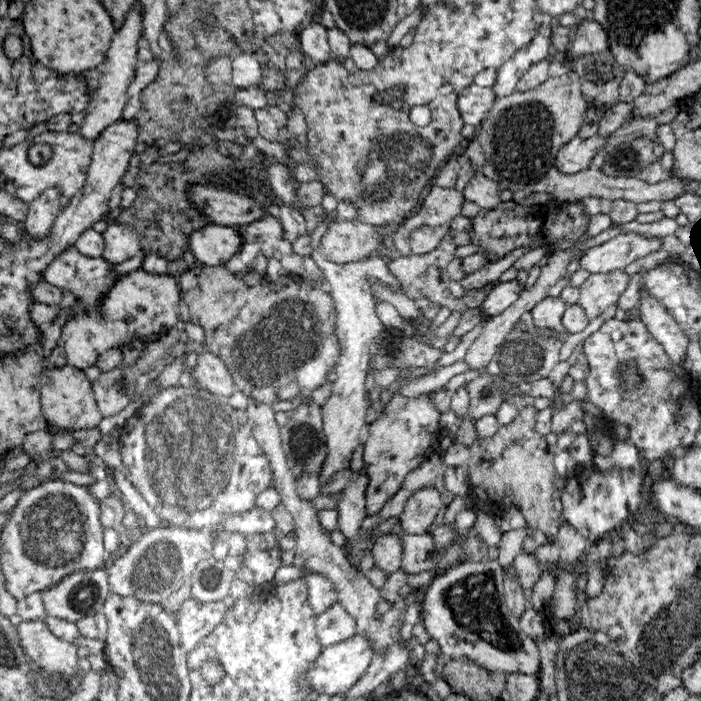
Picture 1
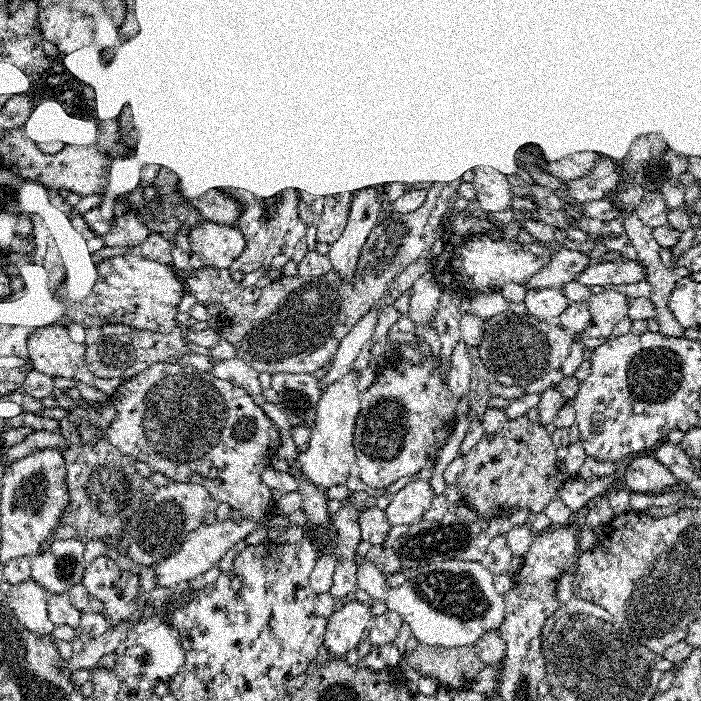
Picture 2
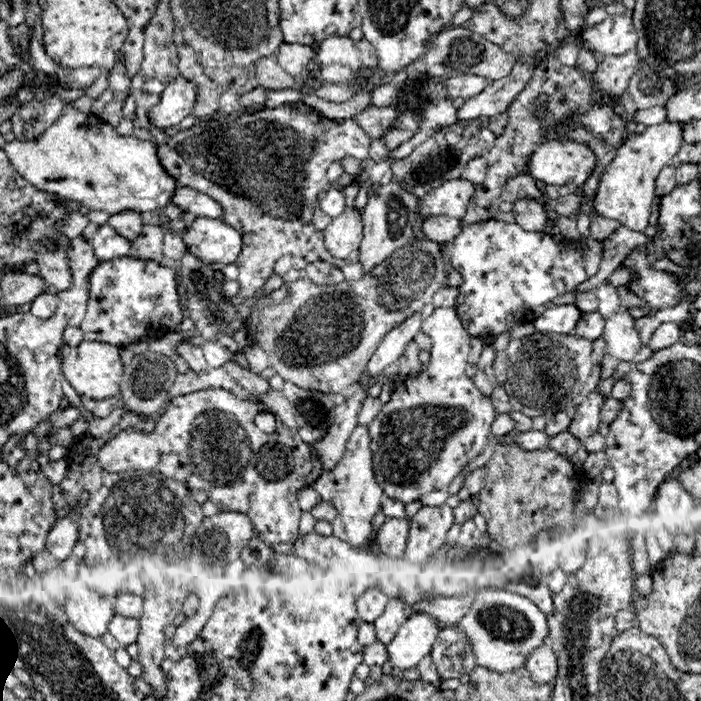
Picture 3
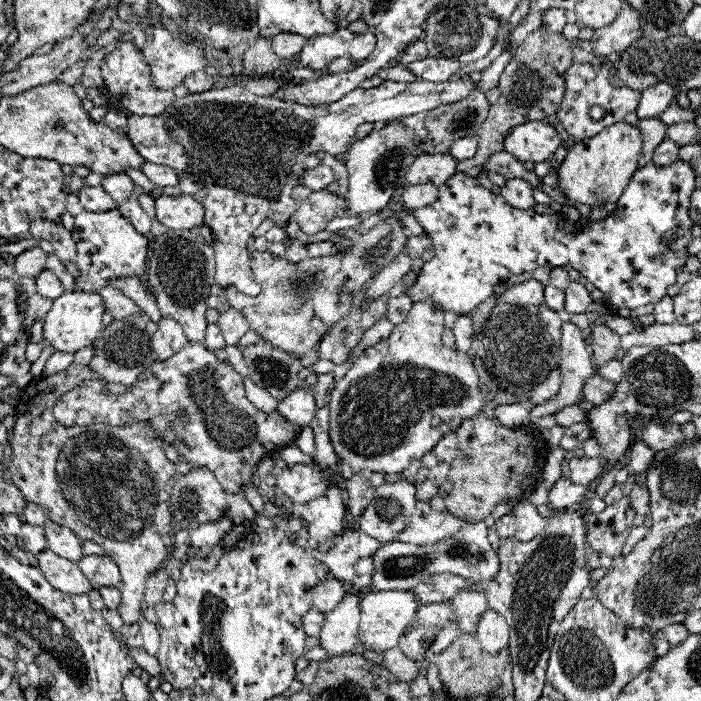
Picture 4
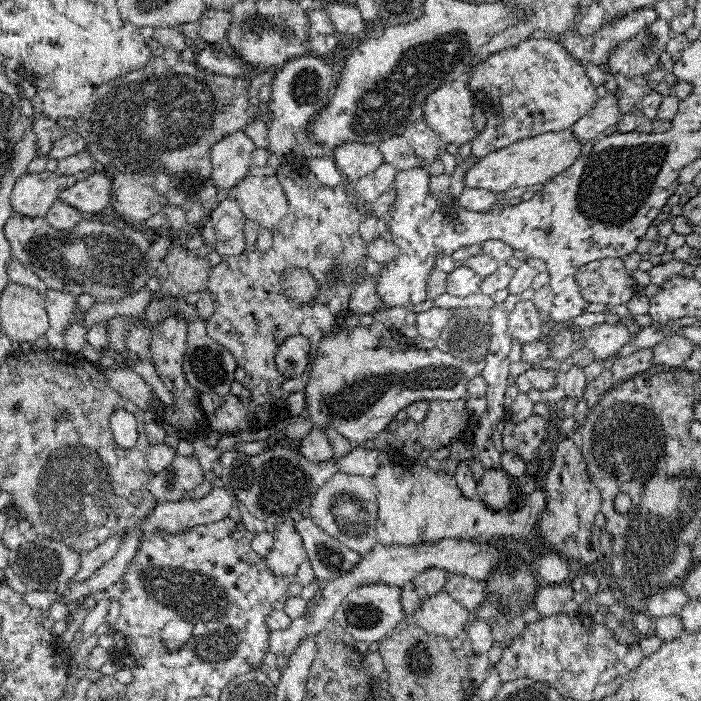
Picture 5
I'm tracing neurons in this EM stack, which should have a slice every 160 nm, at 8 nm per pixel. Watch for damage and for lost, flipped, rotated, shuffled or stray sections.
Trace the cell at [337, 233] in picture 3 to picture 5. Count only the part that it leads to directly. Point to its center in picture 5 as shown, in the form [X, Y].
[263, 201]

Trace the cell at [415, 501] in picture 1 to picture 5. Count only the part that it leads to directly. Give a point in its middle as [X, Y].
[347, 508]

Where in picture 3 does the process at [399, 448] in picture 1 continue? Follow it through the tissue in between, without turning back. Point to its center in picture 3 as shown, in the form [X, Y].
[423, 438]

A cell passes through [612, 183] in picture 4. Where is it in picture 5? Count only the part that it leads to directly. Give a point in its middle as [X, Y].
[532, 162]

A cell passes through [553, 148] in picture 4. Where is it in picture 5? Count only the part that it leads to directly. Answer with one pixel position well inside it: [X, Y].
[449, 109]

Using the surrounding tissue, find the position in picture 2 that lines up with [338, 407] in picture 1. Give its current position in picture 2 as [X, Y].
[339, 392]

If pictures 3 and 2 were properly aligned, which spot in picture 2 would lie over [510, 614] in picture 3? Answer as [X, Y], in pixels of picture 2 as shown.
[454, 586]

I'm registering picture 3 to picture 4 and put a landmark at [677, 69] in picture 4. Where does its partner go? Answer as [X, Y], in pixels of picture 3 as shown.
[692, 88]

